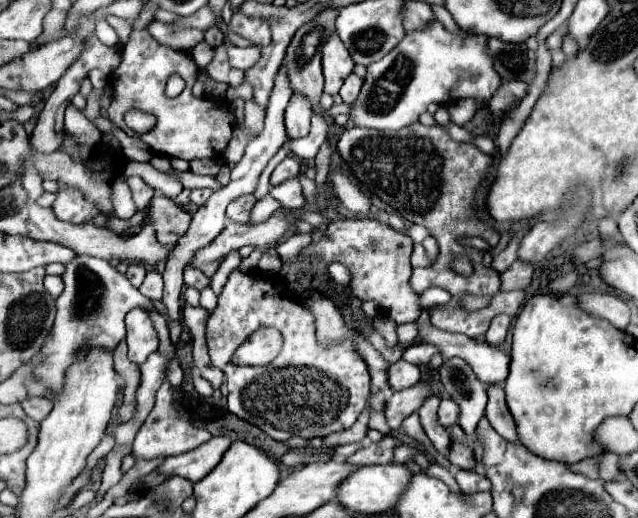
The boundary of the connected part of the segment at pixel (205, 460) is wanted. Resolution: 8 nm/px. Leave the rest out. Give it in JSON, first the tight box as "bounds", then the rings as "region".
{"bounds":[159,437,231,483],"region":[[[211,437],[209,443],[205,443],[203,447],[197,447],[195,451],[167,457],[159,467],[159,471],[165,475],[179,475],[189,479],[191,483],[197,483],[207,473],[211,473],[211,469],[221,461],[229,445],[231,445],[229,437]]]}

